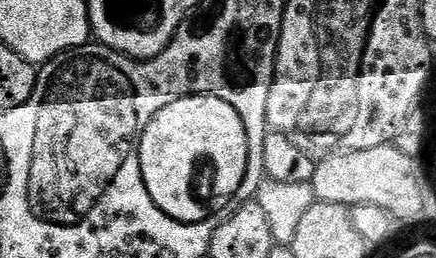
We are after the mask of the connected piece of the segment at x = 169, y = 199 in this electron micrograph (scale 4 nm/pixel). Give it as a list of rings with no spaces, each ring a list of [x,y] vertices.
[[[188,91],[172,99],[144,137],[144,173],[152,197],[176,219],[208,223],[232,207],[250,169],[250,125],[242,111],[214,91]]]

